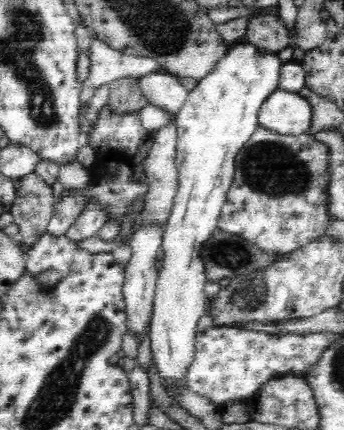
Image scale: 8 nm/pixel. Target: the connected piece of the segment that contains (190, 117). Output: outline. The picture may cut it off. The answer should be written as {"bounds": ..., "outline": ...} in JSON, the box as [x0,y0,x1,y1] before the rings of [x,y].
{"bounds":[149,42,283,396],"outline":[[[243,42],[229,48],[225,58],[217,62],[213,72],[199,81],[189,92],[185,104],[176,116],[175,164],[178,172],[178,187],[175,193],[162,241],[162,270],[159,271],[154,291],[149,336],[153,361],[163,377],[163,385],[172,396],[173,385],[184,385],[184,372],[195,354],[195,331],[197,322],[204,315],[204,292],[207,286],[205,269],[199,250],[215,232],[222,206],[235,174],[237,154],[258,128],[261,104],[274,90],[278,89],[279,71],[283,62],[276,54],[265,53]]]}

